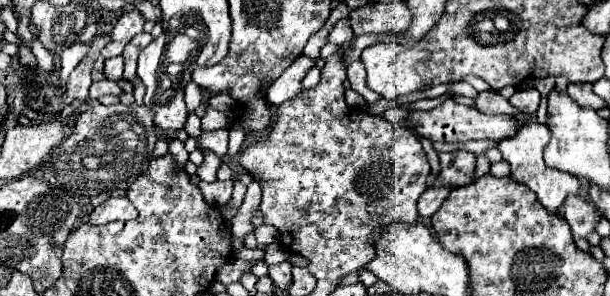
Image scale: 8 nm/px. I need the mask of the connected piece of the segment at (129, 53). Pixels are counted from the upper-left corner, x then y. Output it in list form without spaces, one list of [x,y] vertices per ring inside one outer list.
[[[141,33],[141,35],[137,35],[137,37],[125,47],[125,51],[123,51],[123,57],[125,57],[125,73],[123,73],[123,77],[125,77],[127,81],[137,79],[137,73],[135,73],[135,69],[137,69],[137,57],[139,57],[141,49],[145,49],[145,45],[149,45],[151,41],[153,41],[153,37],[151,37],[149,33]]]

